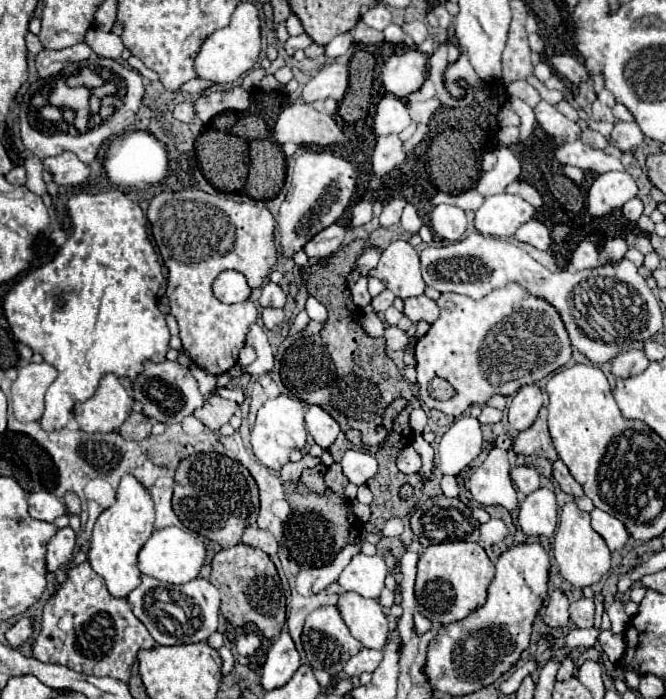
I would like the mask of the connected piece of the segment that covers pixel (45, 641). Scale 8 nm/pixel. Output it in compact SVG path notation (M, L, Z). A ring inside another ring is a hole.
M85 561L69 571L65 585L45 603L41 631L31 643L31 655L37 661L63 665L77 673L129 683L137 653L153 647L155 639L131 613L129 601L111 597L103 577L99 577Z

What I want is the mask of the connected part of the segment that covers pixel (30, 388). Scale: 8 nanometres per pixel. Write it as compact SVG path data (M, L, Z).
M27 363L11 385L11 407L19 421L39 421L43 415L43 395L55 381L57 371L49 363Z

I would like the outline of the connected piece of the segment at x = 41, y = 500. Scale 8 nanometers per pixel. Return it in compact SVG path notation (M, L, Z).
M39 491L29 495L29 515L33 519L53 523L57 517L65 515L65 503L49 491Z

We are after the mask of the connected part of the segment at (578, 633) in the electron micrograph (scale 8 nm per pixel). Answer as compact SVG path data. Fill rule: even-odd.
M589 627L589 629L575 629L575 631L567 631L565 637L555 639L551 643L553 649L561 649L561 647L593 647L595 641L599 639L599 629Z

